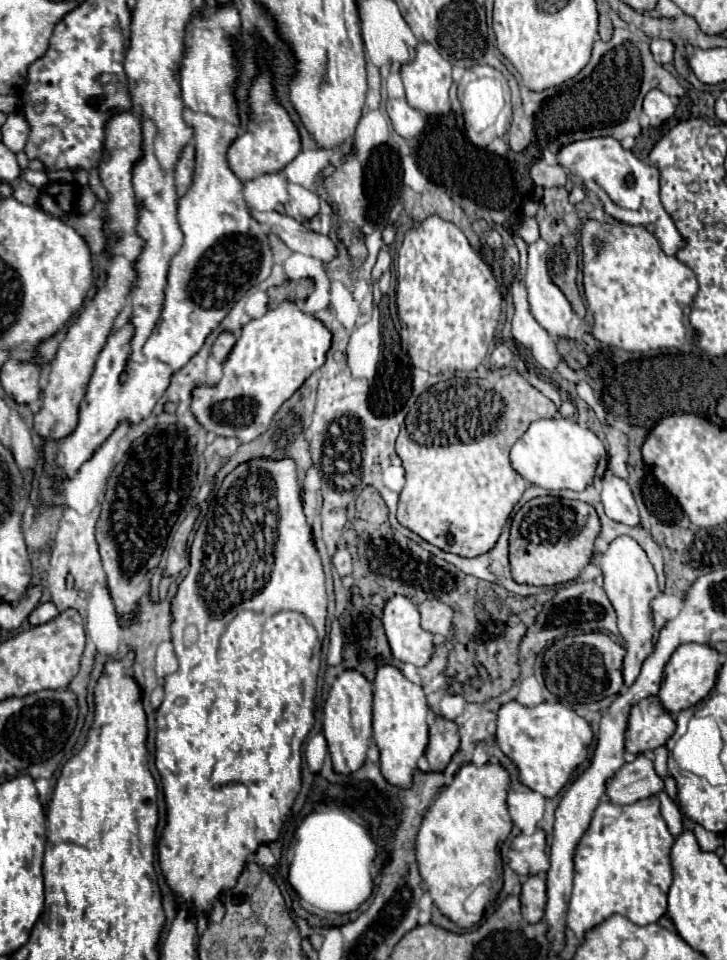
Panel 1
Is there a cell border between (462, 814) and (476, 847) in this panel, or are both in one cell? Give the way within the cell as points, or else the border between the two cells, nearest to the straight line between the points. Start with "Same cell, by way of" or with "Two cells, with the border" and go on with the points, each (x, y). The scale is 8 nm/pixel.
Same cell, by way of (472, 831)

